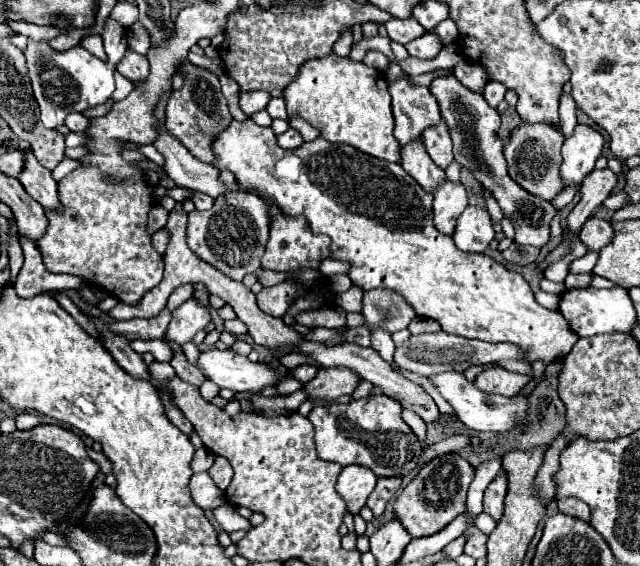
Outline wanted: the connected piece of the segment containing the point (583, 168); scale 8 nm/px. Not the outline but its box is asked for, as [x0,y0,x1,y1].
[561,125,605,185]

